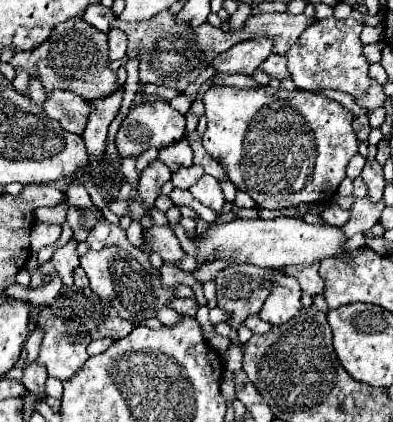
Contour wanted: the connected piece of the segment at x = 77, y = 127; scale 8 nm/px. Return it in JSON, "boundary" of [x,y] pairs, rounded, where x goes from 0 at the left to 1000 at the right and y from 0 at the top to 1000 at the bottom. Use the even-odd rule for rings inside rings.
{"boundary":[[[132,216],[112,239],[112,263],[122,277],[142,282],[168,310],[209,315],[224,282],[219,263],[229,263],[229,249],[219,235],[178,216]]]}

